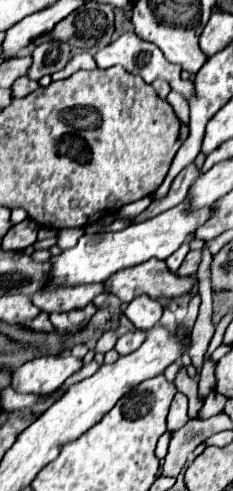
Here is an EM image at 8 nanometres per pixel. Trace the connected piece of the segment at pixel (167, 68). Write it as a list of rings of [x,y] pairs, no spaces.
[[[131,29],[125,31],[125,33],[123,33],[119,39],[115,39],[113,43],[109,43],[105,49],[97,51],[97,53],[95,53],[95,61],[97,61],[97,65],[99,65],[101,69],[113,67],[113,65],[121,65],[121,67],[127,69],[129,73],[143,77],[145,83],[153,83],[155,79],[165,79],[165,81],[169,81],[172,90],[185,95],[187,100],[190,99],[194,93],[193,81],[183,80],[181,78],[179,65],[169,63],[169,61],[163,57],[163,51],[161,51],[157,45],[139,39],[139,37],[135,35],[135,31],[131,31]]]

